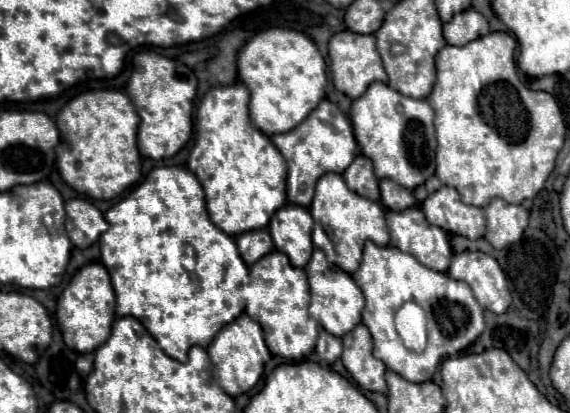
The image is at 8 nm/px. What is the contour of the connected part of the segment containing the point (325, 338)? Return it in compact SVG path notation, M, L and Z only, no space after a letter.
M320 329L318 343L316 343L316 359L318 359L318 363L332 365L336 359L340 359L340 355L342 355L342 339L326 333L324 329Z

